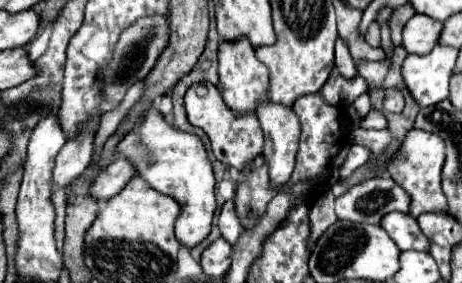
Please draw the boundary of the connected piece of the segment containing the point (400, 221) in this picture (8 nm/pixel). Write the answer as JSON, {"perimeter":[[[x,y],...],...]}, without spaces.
{"perimeter":[[[390,212],[382,218],[380,226],[396,242],[400,250],[428,250],[428,240],[420,232],[416,218],[404,212]]]}

